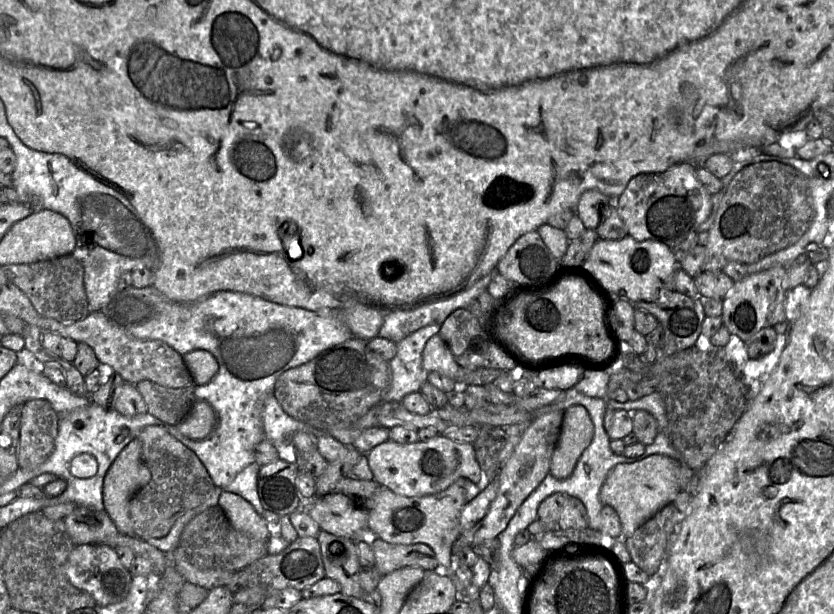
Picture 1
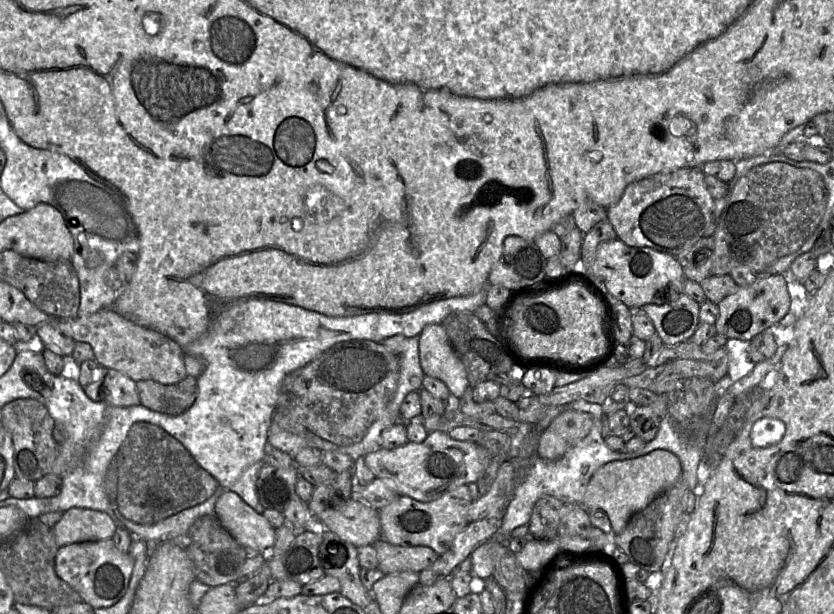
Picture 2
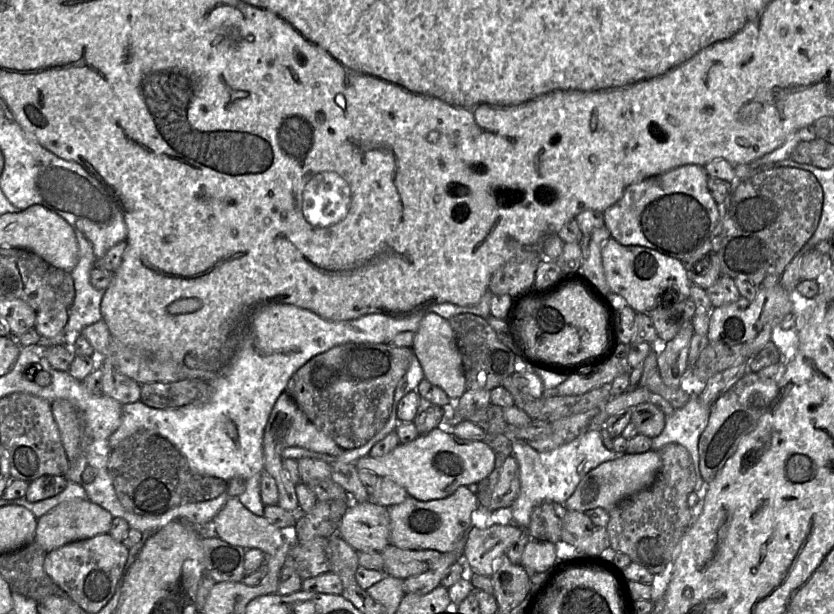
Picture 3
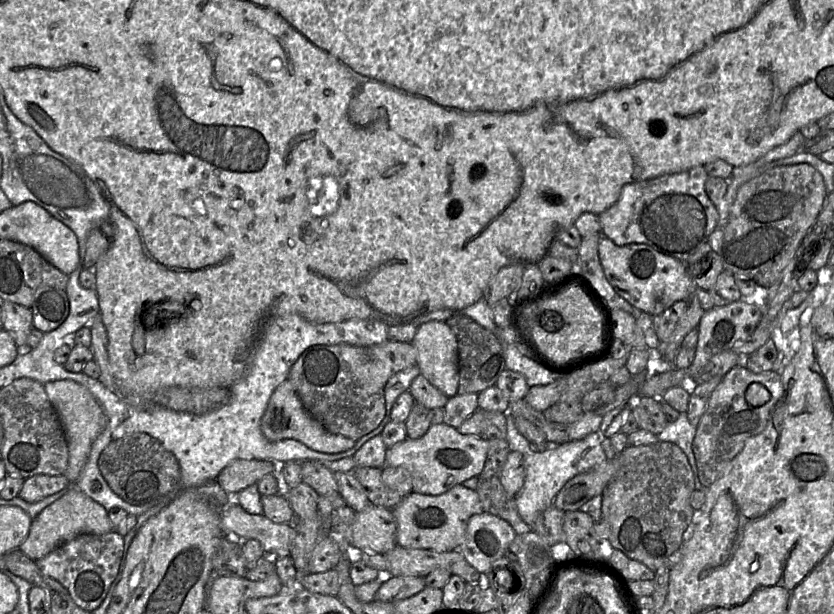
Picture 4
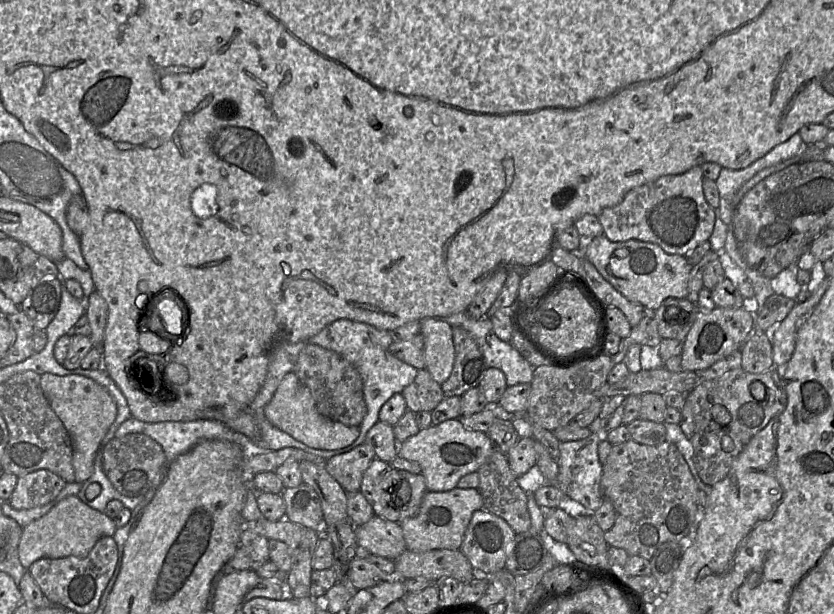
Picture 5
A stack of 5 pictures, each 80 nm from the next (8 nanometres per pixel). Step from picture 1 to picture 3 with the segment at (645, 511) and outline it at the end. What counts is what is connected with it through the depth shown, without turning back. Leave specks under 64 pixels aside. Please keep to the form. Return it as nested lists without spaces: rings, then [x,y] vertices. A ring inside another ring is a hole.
[[[649,450],[639,454],[624,453],[589,471],[564,505],[568,511],[586,512],[601,507],[609,512],[623,499],[650,487],[655,481],[660,467],[661,457],[657,451]]]

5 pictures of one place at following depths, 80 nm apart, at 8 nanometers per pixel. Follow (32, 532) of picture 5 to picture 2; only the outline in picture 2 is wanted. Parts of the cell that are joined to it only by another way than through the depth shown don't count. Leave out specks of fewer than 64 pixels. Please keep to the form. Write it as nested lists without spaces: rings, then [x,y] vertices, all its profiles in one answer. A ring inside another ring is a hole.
[[[72,507],[52,527],[59,547],[71,543],[111,539],[117,523],[107,513],[89,508]]]

